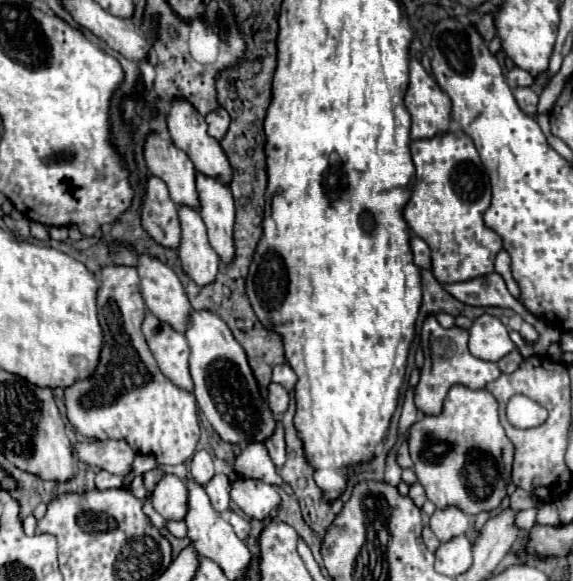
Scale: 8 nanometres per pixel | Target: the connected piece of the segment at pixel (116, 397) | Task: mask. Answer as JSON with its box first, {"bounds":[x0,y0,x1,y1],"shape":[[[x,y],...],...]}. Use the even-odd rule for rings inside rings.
{"bounds":[63,264,199,466],"shape":[[[105,264],[99,274],[97,290],[97,318],[103,330],[103,348],[99,354],[99,364],[87,380],[79,380],[65,388],[63,402],[67,408],[69,422],[87,438],[97,440],[125,440],[135,452],[153,456],[159,466],[165,464],[185,464],[195,454],[199,442],[199,420],[195,396],[177,384],[173,384],[159,370],[145,338],[141,332],[141,322],[145,316],[145,302],[139,294],[139,276],[133,266]]]}

